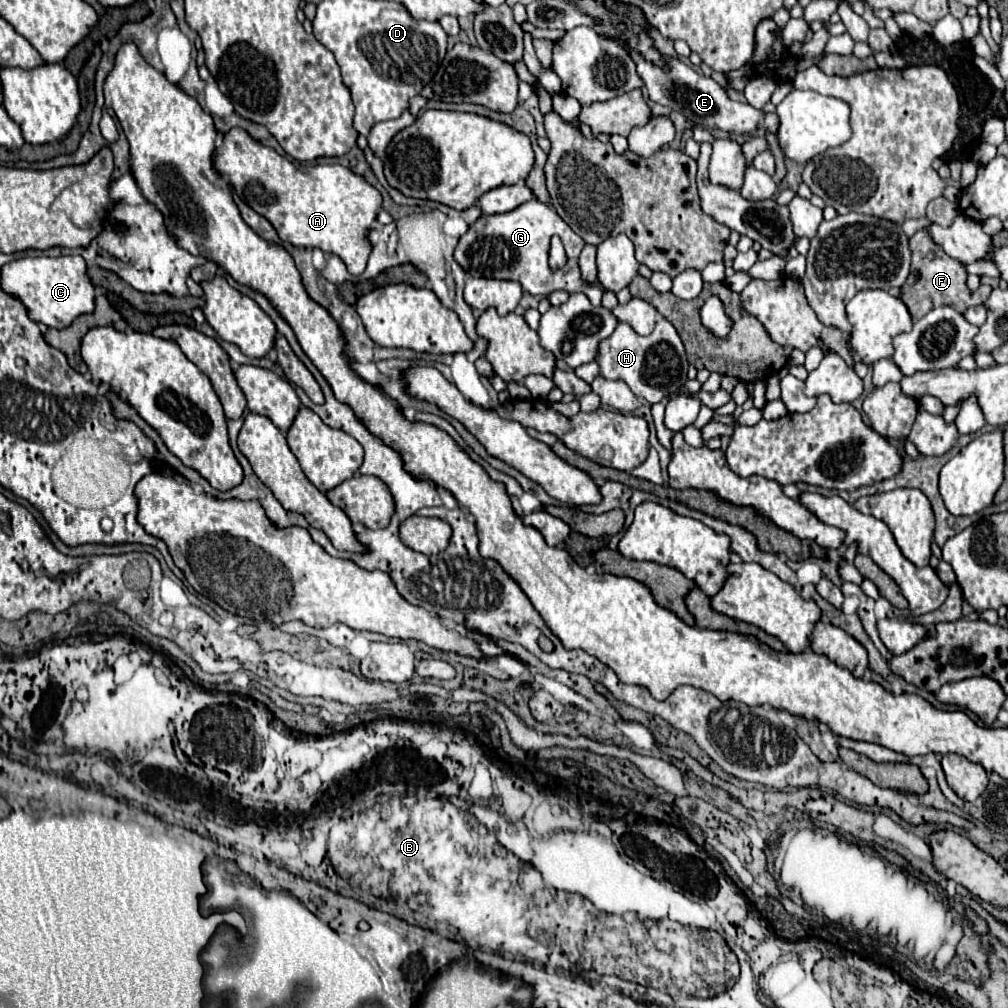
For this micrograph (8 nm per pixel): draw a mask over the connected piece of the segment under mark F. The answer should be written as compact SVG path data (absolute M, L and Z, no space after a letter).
M925 229L917 231L915 237L911 237L911 241L909 241L909 247L911 247L911 253L913 253L911 267L919 273L919 281L913 281L913 277L907 279L907 283L903 285L901 301L907 305L913 319L925 315L925 303L929 303L929 305L949 305L959 313L965 313L973 305L985 303L985 299L991 293L991 287L981 287L977 291L969 291L967 285L965 285L965 279L967 279L965 265L959 263L957 259L945 255L945 251L941 251L941 247L937 247L937 243L933 243L933 239L929 239L929 231L925 231Z

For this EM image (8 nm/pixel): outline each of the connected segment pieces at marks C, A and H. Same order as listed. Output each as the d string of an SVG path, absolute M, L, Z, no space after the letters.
M81 255L69 257L21 257L1 269L1 287L23 301L29 315L47 327L65 329L77 315L95 311L95 287Z
M231 129L223 135L223 145L215 151L215 169L227 177L229 185L235 193L259 215L265 215L269 223L277 229L283 243L291 243L295 247L319 247L325 253L339 255L351 275L361 275L369 257L369 231L377 219L383 197L381 193L367 183L355 171L343 165L301 165L283 155L279 155L273 147L261 145L255 141L245 129Z
M659 317L651 335L637 335L627 323L619 323L615 333L605 339L599 347L597 363L605 379L621 379L637 397L645 397L649 403L659 403L667 393L677 391L687 381L689 361L683 349L683 343L675 327Z

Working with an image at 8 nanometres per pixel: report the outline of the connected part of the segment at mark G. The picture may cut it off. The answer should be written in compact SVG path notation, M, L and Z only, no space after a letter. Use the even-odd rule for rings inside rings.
M531 199L523 203L521 207L503 215L481 215L469 227L469 231L459 239L455 247L455 259L473 277L519 281L523 291L531 295L547 295L559 289L565 289L569 293L583 291L593 305L601 305L601 295L603 295L601 289L585 283L579 273L577 259L583 247L585 247L585 241L571 231L571 227L557 215L555 209L541 203L539 199ZM553 235L559 235L563 239L563 245L569 257L567 265L559 271L551 271L547 263L549 239Z

